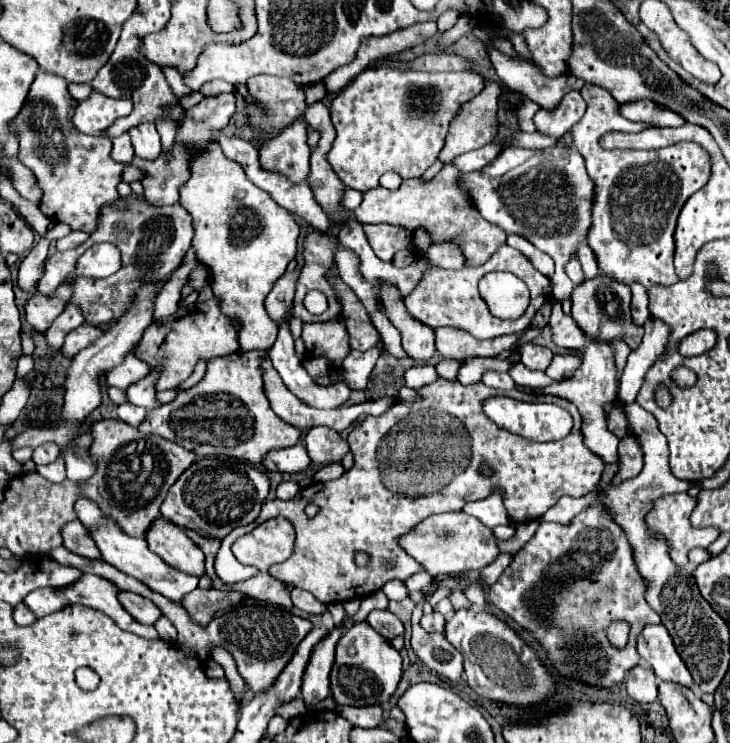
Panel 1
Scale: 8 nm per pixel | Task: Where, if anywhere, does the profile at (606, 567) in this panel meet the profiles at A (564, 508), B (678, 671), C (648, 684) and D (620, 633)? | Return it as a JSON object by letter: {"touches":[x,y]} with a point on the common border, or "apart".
{"A":{"touches":[571,518]},"B":{"touches":[638,635]},"C":{"touches":[630,669]},"D":{"touches":[627,634]}}

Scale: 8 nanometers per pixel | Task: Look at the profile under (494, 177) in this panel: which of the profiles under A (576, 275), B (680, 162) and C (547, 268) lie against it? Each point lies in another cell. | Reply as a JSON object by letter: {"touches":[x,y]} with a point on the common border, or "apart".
{"A":{"touches":[566,273]},"B":{"touches":[592,189]},"C":{"touches":[537,249]}}

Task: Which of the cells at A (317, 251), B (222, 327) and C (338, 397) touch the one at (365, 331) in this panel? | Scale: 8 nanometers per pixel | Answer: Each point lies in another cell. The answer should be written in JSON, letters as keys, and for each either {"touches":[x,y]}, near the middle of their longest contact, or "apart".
{"A":{"touches":[340,298]},"B":"apart","C":"apart"}

